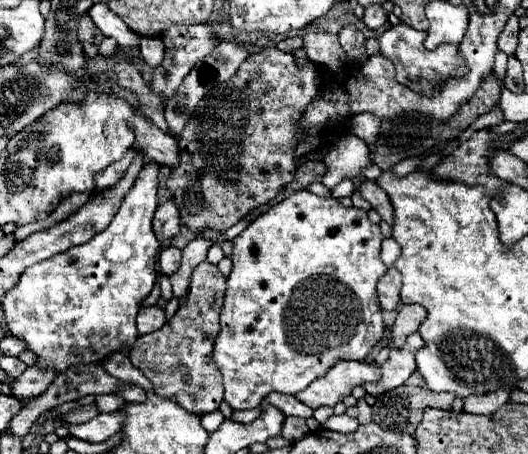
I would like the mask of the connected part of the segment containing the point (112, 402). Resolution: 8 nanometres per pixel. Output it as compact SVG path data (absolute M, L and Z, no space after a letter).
M101 395L101 397L97 397L95 403L101 413L111 413L111 411L117 411L119 407L123 407L125 399L119 395Z

